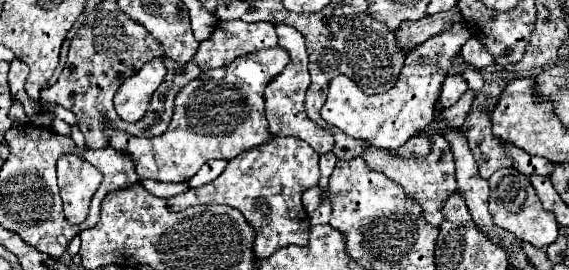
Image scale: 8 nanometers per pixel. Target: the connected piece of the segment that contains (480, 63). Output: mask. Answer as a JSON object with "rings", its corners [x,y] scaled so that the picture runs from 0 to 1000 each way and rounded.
{"rings":[[[824,141],[821,163],[810,178],[810,215],[828,237],[831,252],[852,252],[852,244],[863,244],[870,237],[870,215],[866,200],[859,200],[859,185],[838,148],[838,141]]]}

